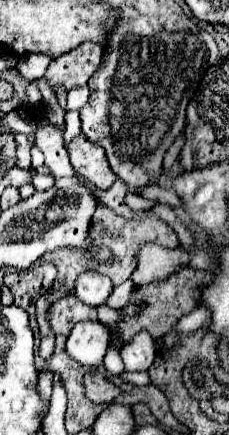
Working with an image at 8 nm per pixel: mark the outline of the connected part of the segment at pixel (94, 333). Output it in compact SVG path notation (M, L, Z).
M99 321L77 323L65 343L67 355L83 367L97 367L103 363L105 351L109 347L111 333Z

